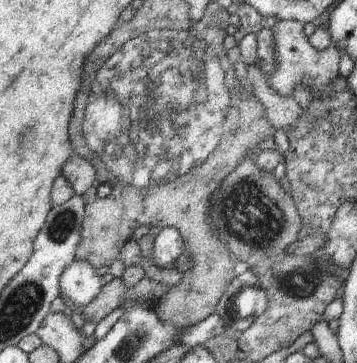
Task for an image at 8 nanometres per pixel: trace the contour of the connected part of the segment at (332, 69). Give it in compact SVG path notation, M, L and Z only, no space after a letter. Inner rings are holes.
M277 20L273 36L275 37L275 52L276 52L276 72L265 76L268 85L274 93L281 96L293 97L295 90L302 85L310 89L313 96L317 93L322 93L337 77L340 76L338 71L339 50L332 43L326 48L316 48L309 44L308 37L303 33L304 24L289 20Z

